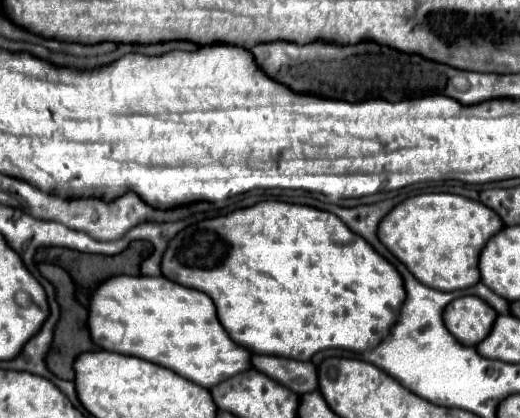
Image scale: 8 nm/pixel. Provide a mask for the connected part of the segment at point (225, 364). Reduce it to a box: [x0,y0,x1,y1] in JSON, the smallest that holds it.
[89,275,253,389]

